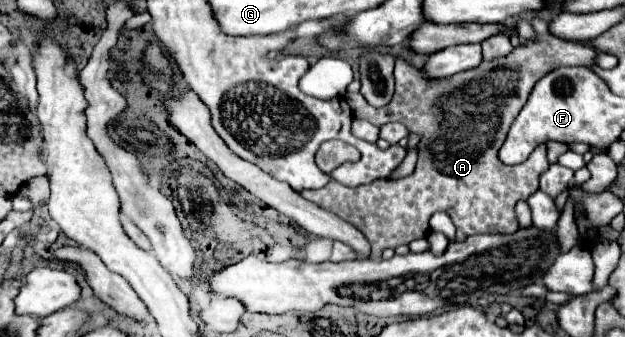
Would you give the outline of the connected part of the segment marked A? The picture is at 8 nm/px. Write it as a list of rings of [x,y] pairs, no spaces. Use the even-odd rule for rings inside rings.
[[[535,16],[531,20],[531,26],[537,34],[535,40],[529,40],[527,44],[519,44],[507,56],[501,56],[495,60],[483,60],[477,68],[459,72],[449,78],[425,80],[419,76],[417,68],[409,66],[405,60],[397,60],[395,62],[395,96],[383,108],[369,110],[369,104],[365,102],[365,98],[361,94],[345,94],[349,100],[349,106],[353,108],[353,114],[357,118],[365,118],[375,126],[381,126],[387,122],[401,122],[407,126],[409,134],[419,134],[421,140],[417,144],[419,158],[417,158],[415,172],[411,176],[405,176],[399,180],[375,180],[371,184],[357,186],[357,188],[329,182],[327,186],[323,186],[319,190],[303,190],[301,196],[307,200],[313,200],[317,206],[337,214],[345,222],[359,228],[365,234],[365,238],[369,240],[371,258],[375,258],[375,260],[381,258],[381,252],[385,248],[397,248],[401,244],[409,244],[411,240],[425,238],[429,234],[429,218],[435,212],[447,212],[451,216],[451,220],[457,228],[459,242],[463,242],[465,238],[469,238],[473,234],[511,234],[511,232],[515,232],[519,226],[517,226],[513,208],[519,200],[527,200],[533,192],[539,190],[539,176],[549,168],[547,148],[545,148],[545,144],[537,146],[533,150],[533,154],[517,166],[501,164],[501,160],[497,158],[497,152],[499,152],[501,144],[505,142],[505,136],[507,136],[513,120],[517,118],[519,110],[527,102],[537,80],[541,80],[547,72],[551,72],[559,66],[577,66],[577,64],[595,66],[595,58],[597,58],[597,52],[585,44],[563,42],[563,40],[557,40],[555,36],[549,36],[549,32],[545,28],[545,20],[541,20],[539,16]]]

